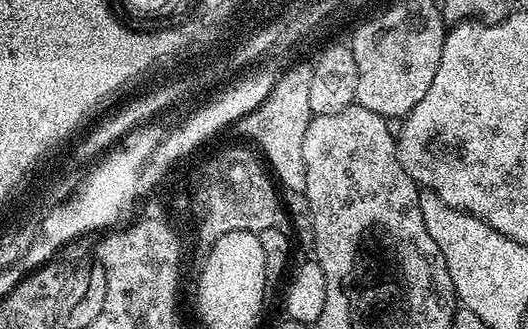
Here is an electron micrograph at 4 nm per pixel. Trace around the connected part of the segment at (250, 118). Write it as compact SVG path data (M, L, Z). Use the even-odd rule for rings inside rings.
M312 64L293 65L285 74L278 76L274 89L257 109L235 124L236 131L261 148L260 156L267 162L272 176L289 189L304 190L307 171L303 167L303 135L307 135L309 121L313 117L310 102Z

